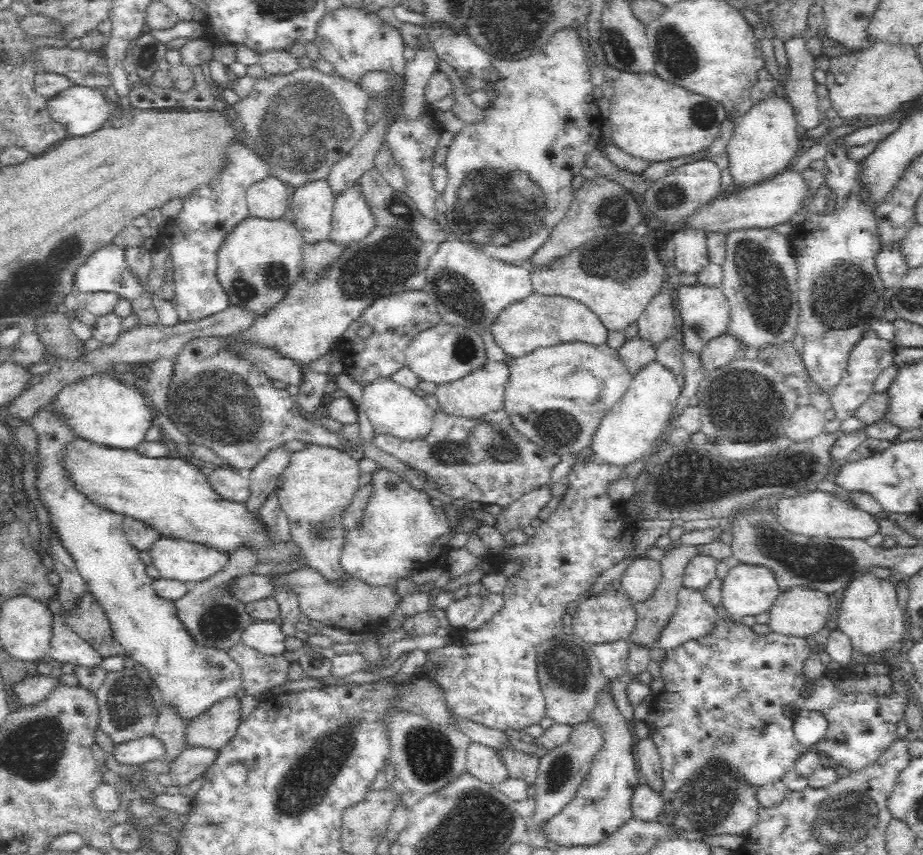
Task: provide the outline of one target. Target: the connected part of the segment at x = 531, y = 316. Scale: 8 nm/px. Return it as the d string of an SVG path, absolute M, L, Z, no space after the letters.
M532 292L526 300L504 308L490 328L496 345L511 358L524 356L538 348L566 342L604 345L608 343L609 331L600 317L585 304L566 296L542 296L536 292Z

